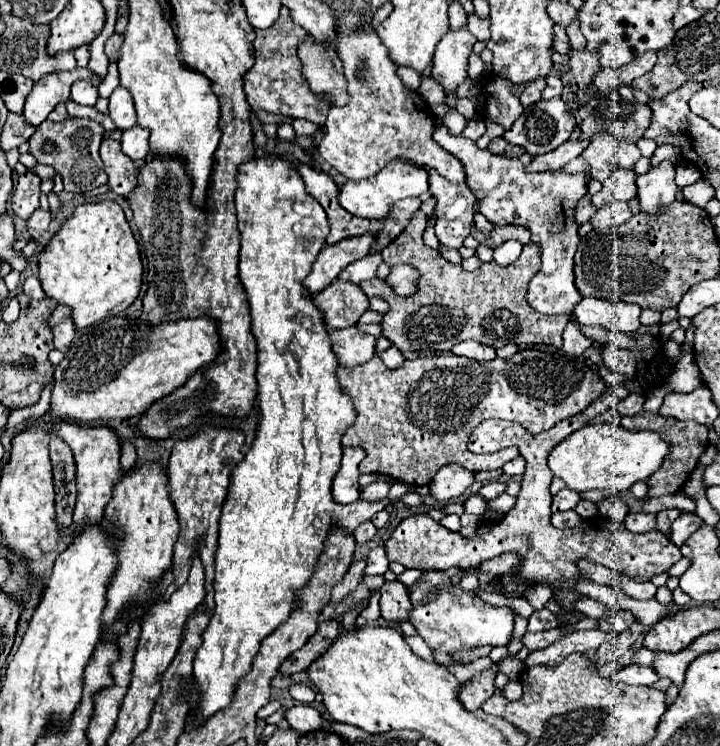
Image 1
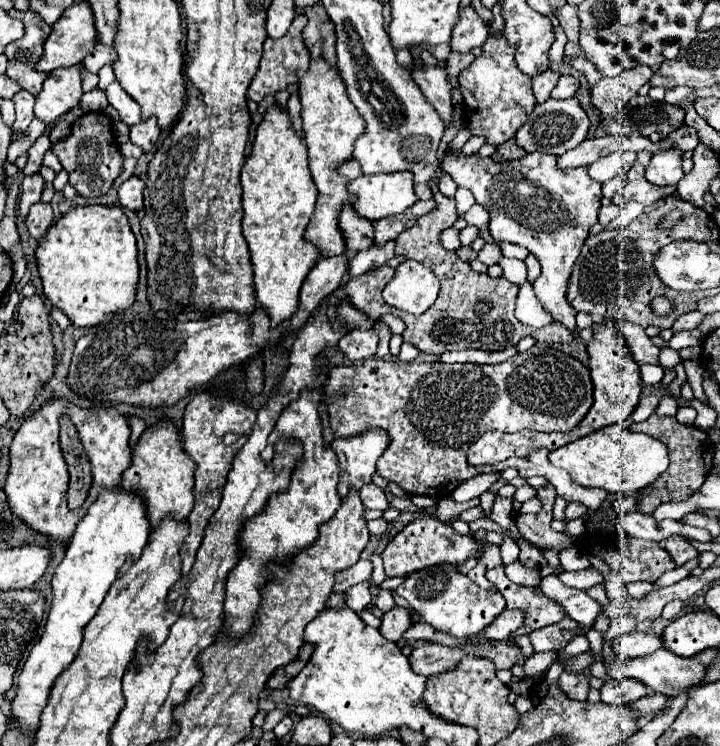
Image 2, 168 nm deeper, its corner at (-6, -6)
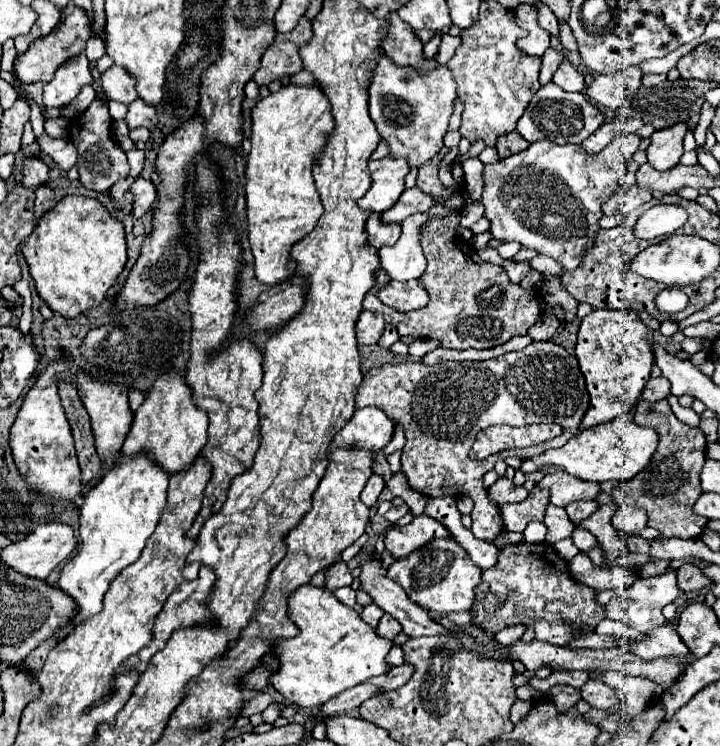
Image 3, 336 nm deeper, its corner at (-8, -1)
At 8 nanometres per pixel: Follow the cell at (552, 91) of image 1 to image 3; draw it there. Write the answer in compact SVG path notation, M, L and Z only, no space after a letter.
M563 61L559 65L559 69L553 75L553 83L557 83L563 91L583 91L585 89L583 75L575 71L569 61Z

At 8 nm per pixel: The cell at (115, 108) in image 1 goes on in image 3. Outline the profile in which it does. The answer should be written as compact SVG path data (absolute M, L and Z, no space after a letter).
M113 63L107 71L101 73L101 87L105 89L105 95L113 101L129 105L131 101L137 99L135 77L117 63Z

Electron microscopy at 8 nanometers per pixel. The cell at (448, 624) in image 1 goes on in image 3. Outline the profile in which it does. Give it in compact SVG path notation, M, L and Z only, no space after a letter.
M433 539L427 547L411 551L407 557L395 559L391 565L391 579L395 579L409 599L423 609L435 611L469 611L475 601L475 587L481 583L481 569L471 561L467 551L453 539Z

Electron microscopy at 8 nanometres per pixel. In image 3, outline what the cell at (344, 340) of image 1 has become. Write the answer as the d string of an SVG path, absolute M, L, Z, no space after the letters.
M361 311L357 321L357 341L359 345L375 345L385 329L385 319L381 313Z

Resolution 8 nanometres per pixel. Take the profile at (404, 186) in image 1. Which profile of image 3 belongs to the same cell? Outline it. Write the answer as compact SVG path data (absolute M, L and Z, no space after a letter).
M385 157L379 161L369 161L369 171L373 177L373 185L363 199L357 201L361 209L369 209L375 213L387 211L399 195L405 191L405 175L409 173L407 159Z

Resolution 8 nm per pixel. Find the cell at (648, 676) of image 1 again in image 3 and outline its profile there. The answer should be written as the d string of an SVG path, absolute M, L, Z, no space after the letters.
M589 679L583 687L581 687L581 697L583 701L587 701L593 709L609 709L611 705L615 705L621 695L611 689L609 685L605 685L601 679Z

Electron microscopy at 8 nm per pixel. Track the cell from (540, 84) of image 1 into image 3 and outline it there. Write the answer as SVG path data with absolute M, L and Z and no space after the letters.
M549 47L543 53L543 63L541 63L541 73L539 73L539 83L541 85L545 85L545 83L551 81L553 71L555 71L555 67L559 67L561 61L563 61L563 53L561 51L555 51L555 49Z

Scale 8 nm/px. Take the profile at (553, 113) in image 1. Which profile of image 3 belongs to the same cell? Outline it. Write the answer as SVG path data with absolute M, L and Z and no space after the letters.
M547 83L543 85L531 99L531 103L527 105L523 117L517 123L517 131L529 141L541 141L541 139L549 139L555 141L559 145L565 143L583 143L593 131L597 131L599 125L603 125L605 115L601 113L599 107L591 105L583 93L565 93L561 87L557 87L555 83Z

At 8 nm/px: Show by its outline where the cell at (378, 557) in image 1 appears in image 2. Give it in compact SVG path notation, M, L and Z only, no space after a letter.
M367 580L367 582L355 586L355 588L351 588L351 590L347 592L347 606L349 606L351 610L361 612L361 610L369 604L369 600L371 600L369 586L371 586L371 580Z

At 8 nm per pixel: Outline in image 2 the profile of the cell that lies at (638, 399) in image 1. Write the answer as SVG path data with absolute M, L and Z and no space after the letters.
M663 396L655 408L655 414L657 416L675 416L675 410L677 410L677 402L671 398L671 396Z

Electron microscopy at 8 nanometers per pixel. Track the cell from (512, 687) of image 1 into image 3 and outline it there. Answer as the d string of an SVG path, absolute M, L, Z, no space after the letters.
M515 701L515 705L511 707L511 721L513 723L521 723L529 715L531 707L533 705L529 701Z

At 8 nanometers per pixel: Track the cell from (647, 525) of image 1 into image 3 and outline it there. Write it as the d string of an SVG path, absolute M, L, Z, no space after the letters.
M617 507L611 522L617 531L639 531L647 527L647 515L639 507Z

